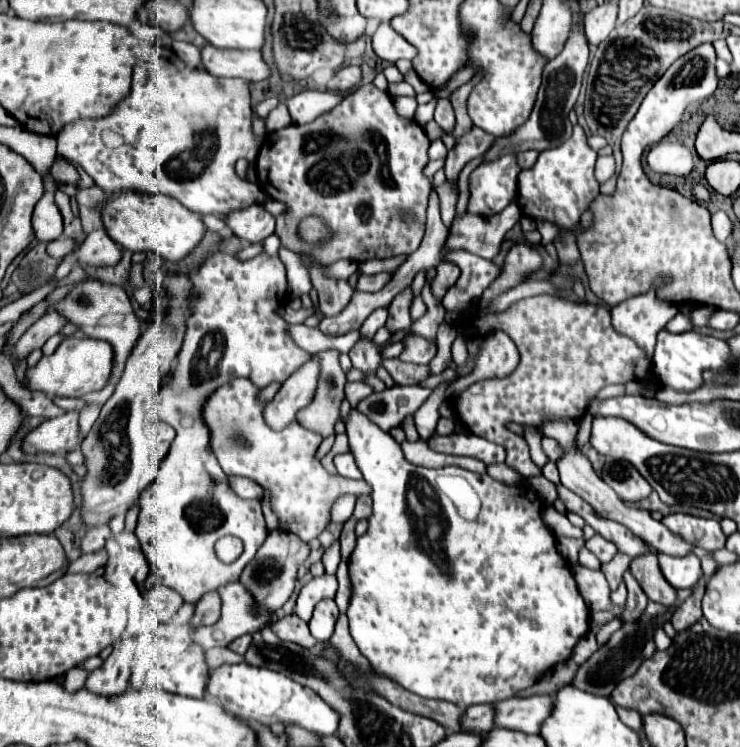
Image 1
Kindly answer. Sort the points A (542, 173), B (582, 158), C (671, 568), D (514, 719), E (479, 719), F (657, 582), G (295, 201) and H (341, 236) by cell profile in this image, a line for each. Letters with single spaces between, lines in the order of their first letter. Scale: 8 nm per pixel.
A B
C
D
E
F
G H

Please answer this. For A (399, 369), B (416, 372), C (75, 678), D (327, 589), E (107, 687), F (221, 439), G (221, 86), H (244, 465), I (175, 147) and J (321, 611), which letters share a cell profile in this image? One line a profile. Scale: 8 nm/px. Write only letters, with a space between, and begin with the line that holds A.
A B
C
D
E
F H
G I
J

